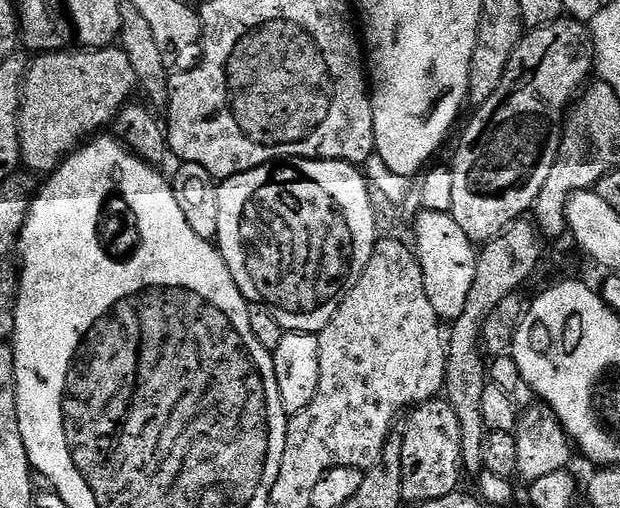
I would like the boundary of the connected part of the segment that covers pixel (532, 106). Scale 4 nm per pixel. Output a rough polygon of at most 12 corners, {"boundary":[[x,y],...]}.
{"boundary":[[532,28],[451,160],[474,244],[534,210],[592,30]]}

